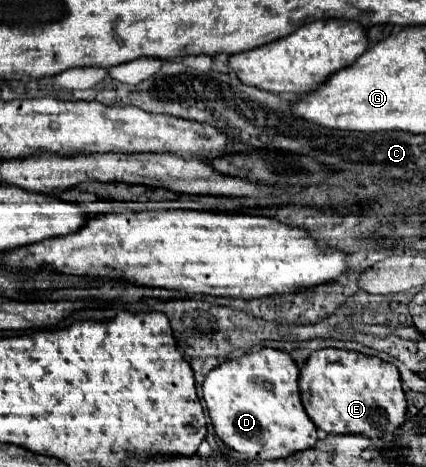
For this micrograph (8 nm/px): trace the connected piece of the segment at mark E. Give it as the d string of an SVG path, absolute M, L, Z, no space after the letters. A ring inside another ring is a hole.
M321 349L311 353L311 357L301 367L301 379L299 379L301 399L307 415L311 421L321 427L325 433L337 433L337 435L365 435L373 441L387 439L395 433L395 429L405 421L407 413L407 401L405 393L401 389L401 377L393 363L383 361L379 357L369 357L355 351L345 349Z

